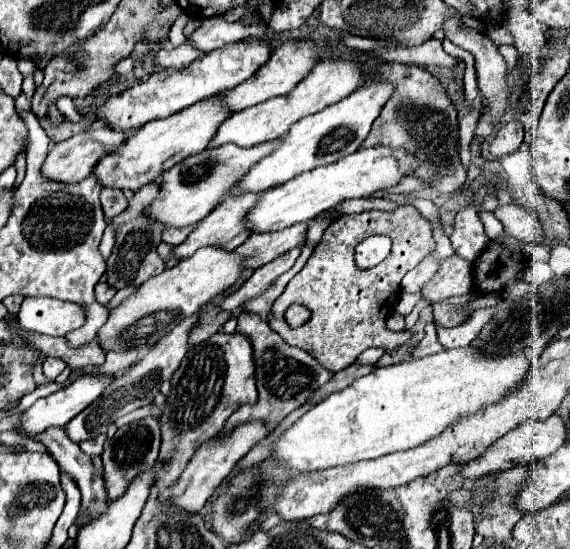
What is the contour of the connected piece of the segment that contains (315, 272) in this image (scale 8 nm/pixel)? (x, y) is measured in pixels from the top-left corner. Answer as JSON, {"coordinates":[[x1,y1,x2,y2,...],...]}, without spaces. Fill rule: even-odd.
{"coordinates":[[402,205,396,211,342,215,324,231,320,245,314,249,304,269,290,279,284,293,274,301,270,309,272,329,282,335,288,345,304,349,332,373,352,365,356,357,370,347,392,351,414,337,412,331,396,333,386,329,387,316,393,312,400,293,400,281,432,249,432,227,412,205],[376,233,392,237,392,253,374,269,358,269,354,265,354,247],[292,303,302,303,312,311,312,317,298,329,290,329,284,321,284,313]]}

